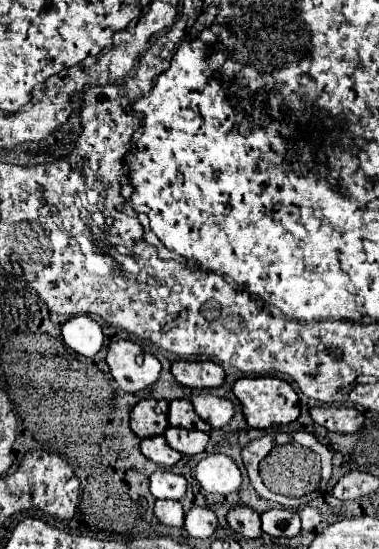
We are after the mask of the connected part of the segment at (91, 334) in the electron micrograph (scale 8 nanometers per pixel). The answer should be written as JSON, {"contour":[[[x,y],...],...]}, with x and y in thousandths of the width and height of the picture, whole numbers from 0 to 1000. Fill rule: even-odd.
{"contour":[[[227,574],[179,581],[164,592],[164,614],[185,636],[222,650],[248,650],[274,632],[274,607],[264,592]]]}

